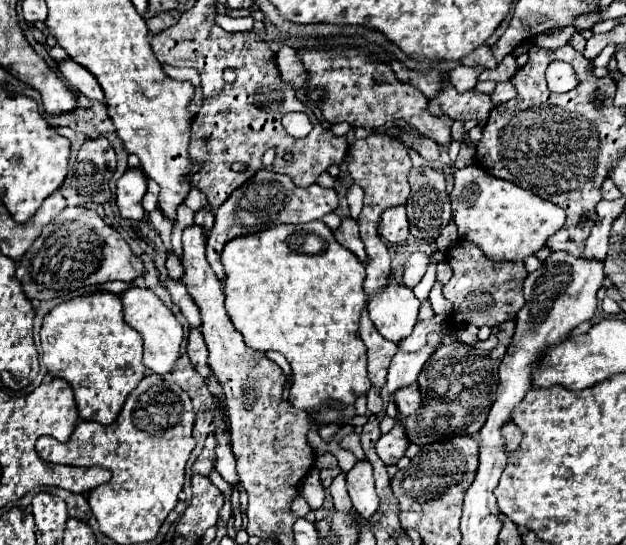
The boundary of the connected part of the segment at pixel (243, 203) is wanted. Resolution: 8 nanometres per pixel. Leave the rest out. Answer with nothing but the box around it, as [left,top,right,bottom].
[206,169,338,279]

